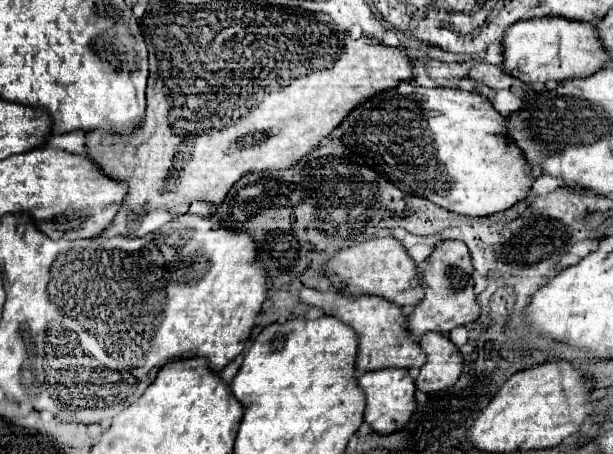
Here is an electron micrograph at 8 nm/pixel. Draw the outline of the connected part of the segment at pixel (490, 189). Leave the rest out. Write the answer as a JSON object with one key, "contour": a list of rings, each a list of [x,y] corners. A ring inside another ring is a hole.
{"contour":[[[403,81],[399,87],[361,103],[337,129],[343,133],[341,143],[351,153],[365,157],[371,169],[383,173],[401,191],[425,197],[459,215],[485,217],[501,213],[529,195],[535,175],[527,169],[523,153],[515,145],[509,147],[507,117],[497,113],[491,101],[479,93],[439,87],[439,93],[431,93],[431,117],[427,121],[427,109],[423,109],[419,95],[415,97],[415,89],[425,87]],[[427,129],[437,151],[419,147],[419,141],[427,137]]]}

